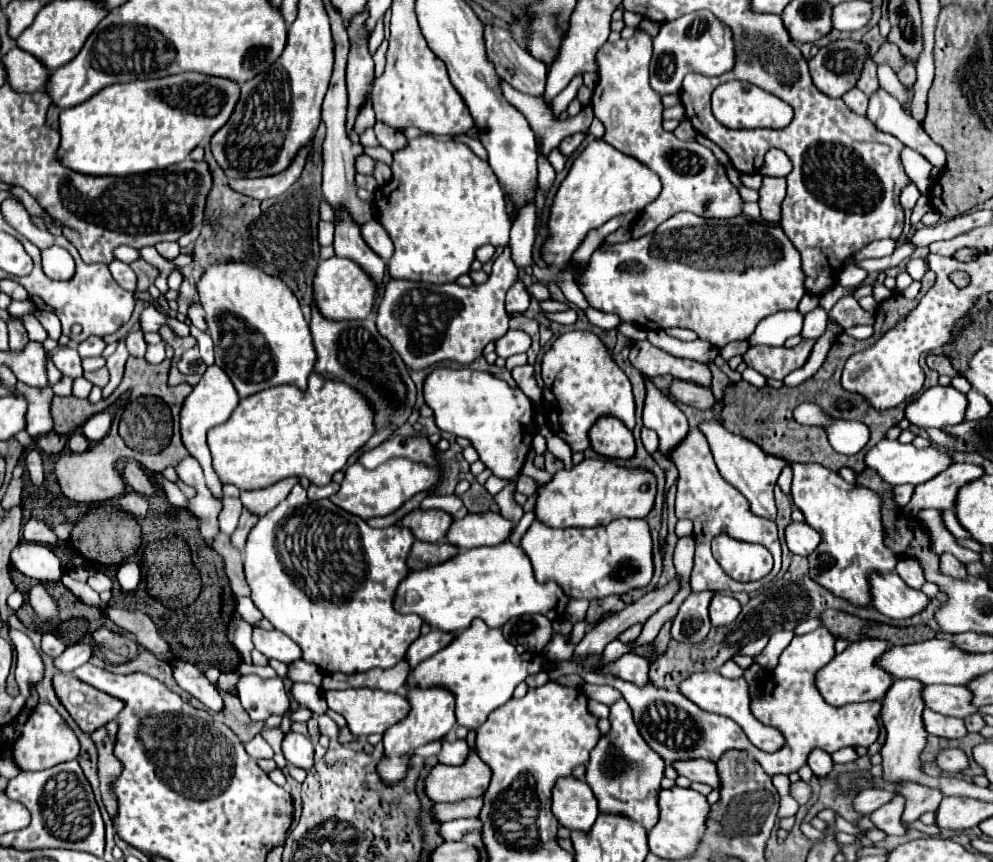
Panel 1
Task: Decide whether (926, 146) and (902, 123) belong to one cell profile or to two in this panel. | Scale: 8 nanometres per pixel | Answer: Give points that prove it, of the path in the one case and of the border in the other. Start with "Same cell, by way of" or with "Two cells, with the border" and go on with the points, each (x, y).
Same cell, by way of (912, 139)

